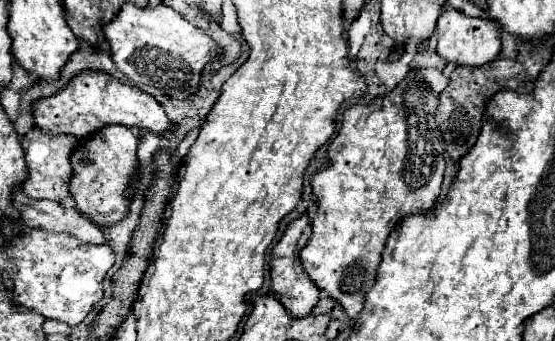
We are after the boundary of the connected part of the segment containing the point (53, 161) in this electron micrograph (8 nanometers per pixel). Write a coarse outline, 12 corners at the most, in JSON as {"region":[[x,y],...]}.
{"region":[[39,127],[21,137],[31,199],[69,195],[69,155],[79,141]]}

